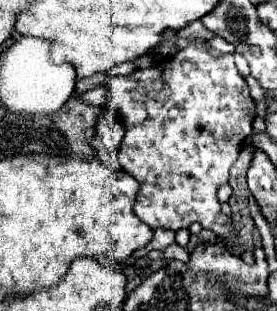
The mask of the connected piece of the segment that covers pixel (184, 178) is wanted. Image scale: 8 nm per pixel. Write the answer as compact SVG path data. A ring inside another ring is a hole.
M191 40L189 46L185 46L183 50L177 52L177 56L173 58L167 58L167 60L161 60L159 64L151 68L145 68L145 70L135 70L131 76L125 76L125 78L111 78L109 80L109 86L111 86L111 106L119 112L123 124L125 124L125 136L123 136L123 142L117 150L117 156L119 156L119 164L121 168L131 174L139 184L139 192L137 192L137 198L135 198L135 206L133 206L133 212L139 216L139 220L143 220L147 226L151 226L153 230L155 228L167 228L167 230L181 230L181 228L189 228L193 222L199 222L203 228L215 232L219 238L223 238L227 242L227 248L235 246L237 240L239 240L239 230L233 226L233 220L229 216L225 216L221 212L221 204L217 200L217 188L221 184L227 182L229 178L229 168L233 166L233 162L237 160L239 156L239 146L241 142L251 134L251 122L255 118L255 102L253 98L249 96L249 88L247 88L247 82L243 80L243 76L237 72L237 66L235 66L235 60L233 60L233 54L217 54L217 56L209 56L209 46L207 42L203 40Z

